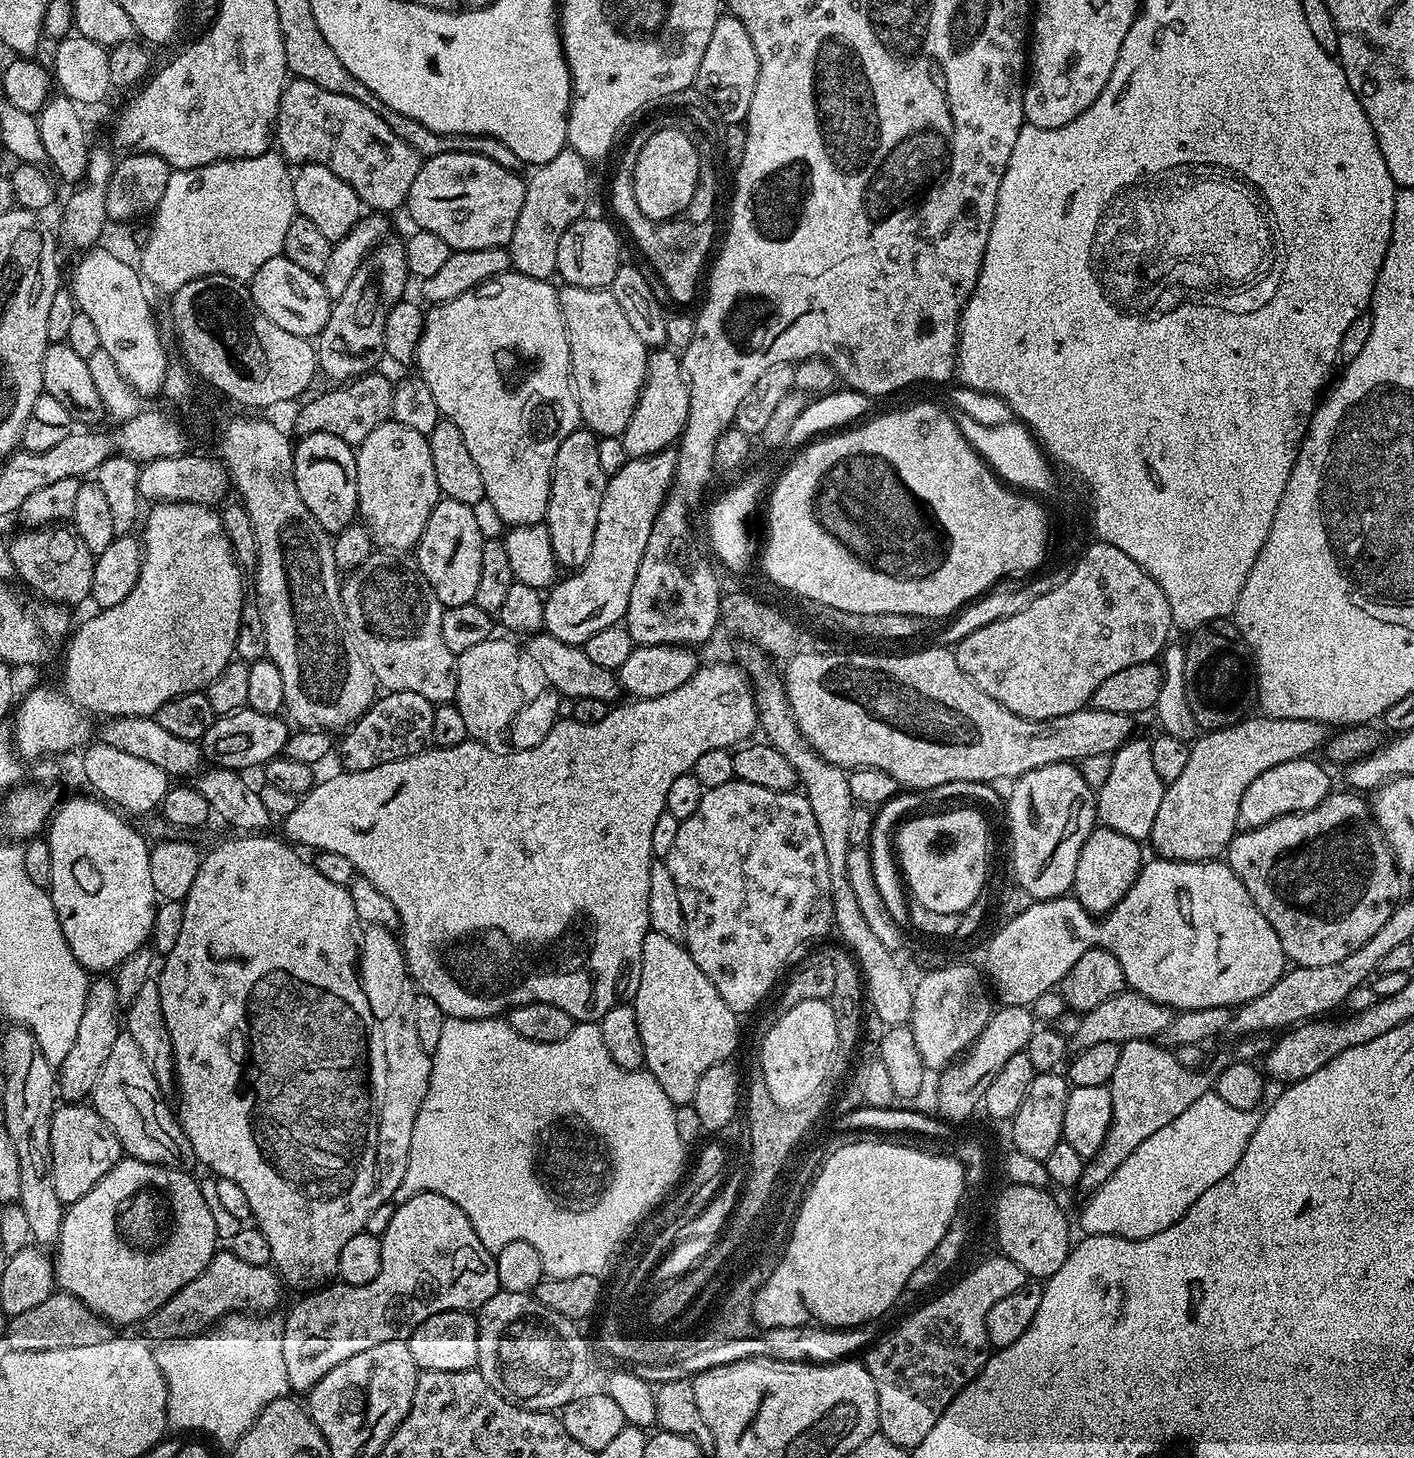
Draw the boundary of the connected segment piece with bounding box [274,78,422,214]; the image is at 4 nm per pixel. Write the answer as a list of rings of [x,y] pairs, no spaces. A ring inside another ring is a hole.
[[[295,78],[285,83],[274,136],[280,139],[278,152],[285,161],[296,166],[321,164],[326,170],[334,170],[358,194],[361,205],[373,213],[391,214],[407,205],[410,186],[414,186],[422,163],[422,157],[410,150],[370,106]]]

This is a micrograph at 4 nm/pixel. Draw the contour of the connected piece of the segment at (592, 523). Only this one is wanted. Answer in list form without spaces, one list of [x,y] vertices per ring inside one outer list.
[[[578,426],[560,443],[554,454],[546,523],[552,543],[552,551],[556,553],[556,563],[561,569],[568,568],[564,570],[575,570],[584,565],[590,558],[590,550],[594,546],[594,530],[598,526],[598,510],[602,510],[602,498],[609,477],[609,473],[604,472],[601,464],[598,463],[600,441],[601,437],[597,436],[591,428]]]

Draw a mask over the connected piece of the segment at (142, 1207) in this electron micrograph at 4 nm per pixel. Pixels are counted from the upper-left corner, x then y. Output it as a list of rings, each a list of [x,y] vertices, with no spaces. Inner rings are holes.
[[[122,1158],[118,1161],[85,1196],[78,1198],[78,1202],[67,1205],[60,1238],[54,1245],[57,1285],[65,1293],[78,1298],[90,1311],[104,1317],[111,1325],[119,1326],[119,1324],[136,1324],[139,1320],[140,1323],[147,1321],[148,1317],[153,1316],[165,1302],[174,1298],[174,1294],[178,1294],[178,1290],[182,1290],[190,1282],[194,1282],[194,1278],[198,1278],[198,1274],[202,1274],[202,1270],[206,1270],[206,1266],[216,1255],[218,1241],[214,1230],[214,1218],[210,1218],[210,1206],[206,1206],[206,1202],[202,1198],[199,1183],[195,1179],[192,1181],[188,1176],[191,1175],[187,1171],[178,1168],[164,1168],[161,1164],[147,1164],[131,1158]]]

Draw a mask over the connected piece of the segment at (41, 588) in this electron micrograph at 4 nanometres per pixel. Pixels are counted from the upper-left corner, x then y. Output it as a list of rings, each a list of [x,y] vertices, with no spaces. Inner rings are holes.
[[[45,526],[20,531],[24,532],[11,537],[8,546],[10,558],[14,562],[16,576],[24,579],[40,595],[37,597],[65,606],[80,604],[91,597],[94,557],[90,550],[86,550],[75,531],[64,526]]]

